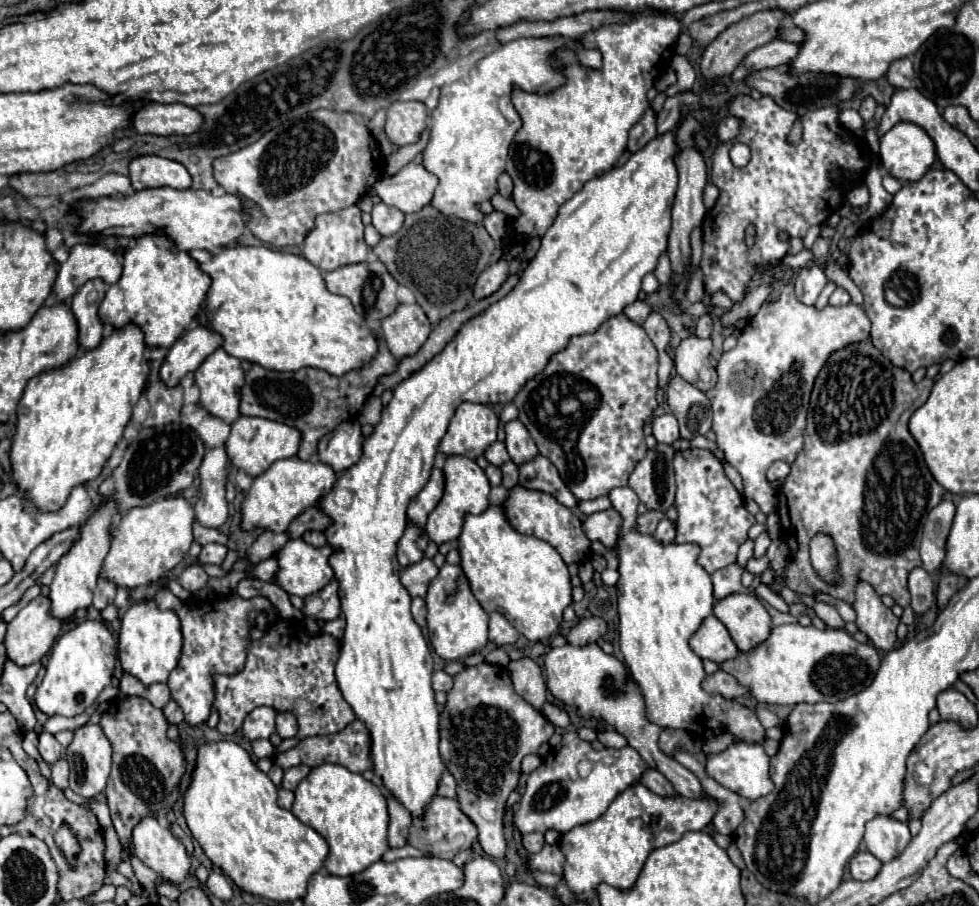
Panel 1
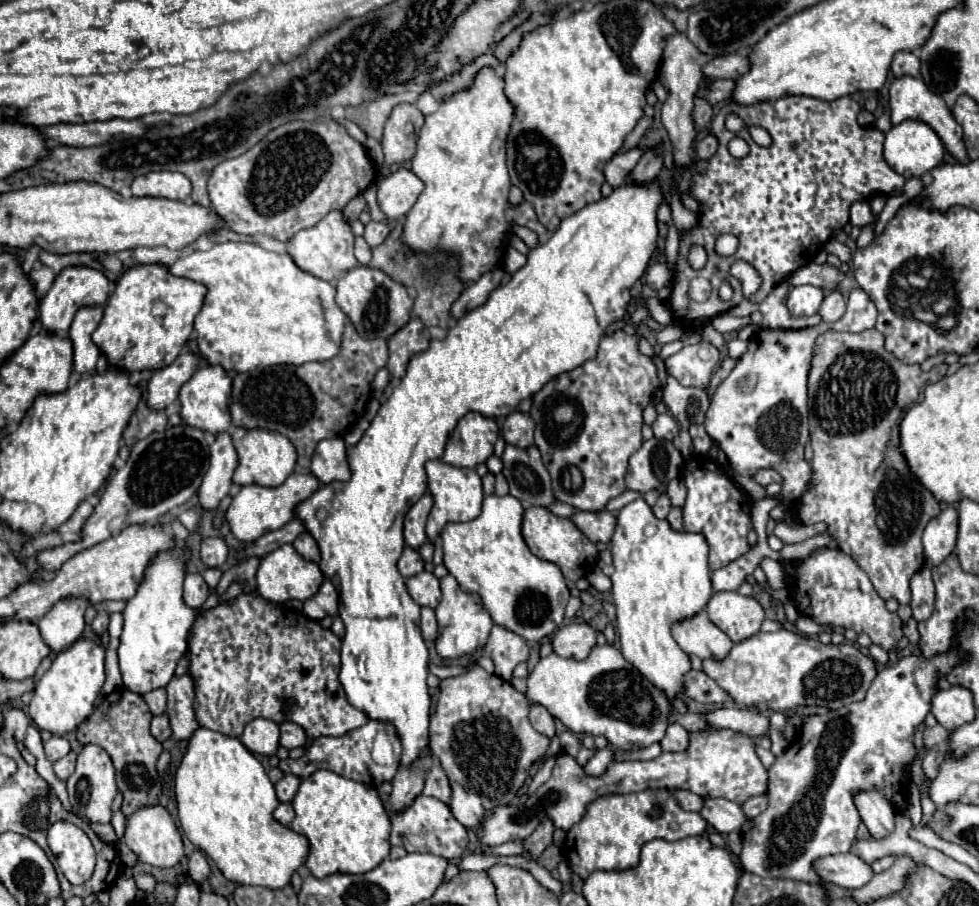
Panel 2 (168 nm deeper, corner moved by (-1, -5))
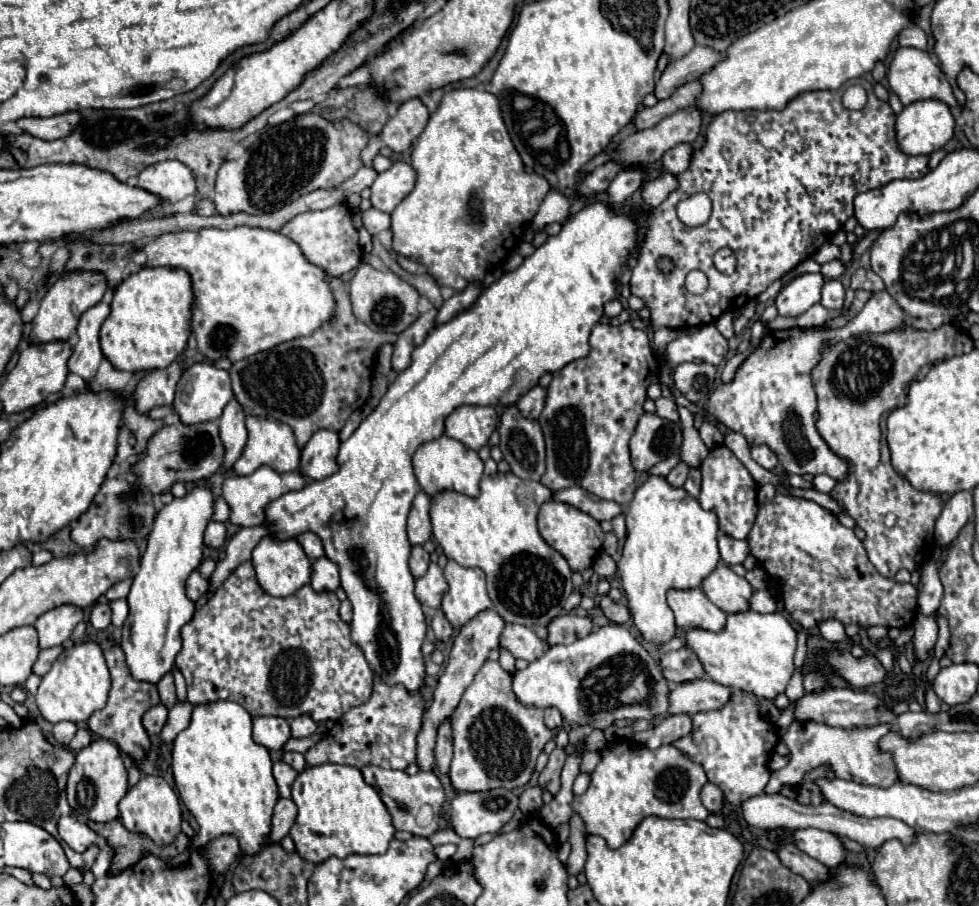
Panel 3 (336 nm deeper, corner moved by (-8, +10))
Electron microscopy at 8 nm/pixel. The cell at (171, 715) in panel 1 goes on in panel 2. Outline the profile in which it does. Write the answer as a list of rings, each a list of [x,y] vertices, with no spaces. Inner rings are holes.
[[[166,713],[152,719],[152,735],[154,735],[158,741],[162,741],[162,743],[172,737],[172,731],[170,731],[170,717],[168,717]]]

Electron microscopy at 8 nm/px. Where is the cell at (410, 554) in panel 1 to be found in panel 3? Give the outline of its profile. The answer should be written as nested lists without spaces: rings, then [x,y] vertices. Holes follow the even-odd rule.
[[[413,546],[411,548],[411,560],[409,560],[411,574],[415,578],[421,578],[427,572],[427,566],[429,566],[429,554],[421,546]]]

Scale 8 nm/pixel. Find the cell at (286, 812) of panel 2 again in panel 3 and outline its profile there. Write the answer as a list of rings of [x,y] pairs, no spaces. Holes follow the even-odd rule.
[[[291,798],[277,800],[275,814],[273,814],[273,826],[271,826],[271,832],[267,836],[267,844],[281,842],[289,834],[293,822],[295,822],[295,816],[297,816],[297,806],[293,804]]]

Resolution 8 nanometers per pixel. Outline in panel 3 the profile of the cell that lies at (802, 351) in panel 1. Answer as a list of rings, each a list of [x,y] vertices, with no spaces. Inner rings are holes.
[[[875,292],[873,298],[863,306],[863,310],[843,328],[839,330],[825,330],[825,328],[791,328],[787,340],[777,340],[773,342],[773,334],[767,334],[761,340],[761,346],[741,364],[741,368],[735,374],[735,380],[729,384],[717,386],[717,390],[711,394],[707,402],[707,412],[721,420],[727,428],[743,434],[749,444],[767,444],[783,464],[785,472],[789,474],[827,474],[835,480],[847,480],[847,462],[839,458],[827,442],[819,436],[815,428],[815,408],[817,408],[817,398],[811,382],[811,370],[819,364],[821,360],[821,350],[829,344],[837,344],[837,340],[847,340],[849,336],[859,336],[859,334],[877,334],[877,332],[895,332],[905,326],[905,312],[903,308],[889,296],[889,292]]]

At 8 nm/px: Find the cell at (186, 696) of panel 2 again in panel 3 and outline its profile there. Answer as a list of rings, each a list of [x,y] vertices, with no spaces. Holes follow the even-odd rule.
[[[185,702],[185,704],[175,704],[175,706],[169,710],[169,718],[167,718],[167,722],[165,722],[165,726],[163,726],[161,734],[159,734],[159,738],[161,738],[163,744],[173,742],[175,736],[189,726],[191,710],[193,710],[193,706],[191,706],[189,702]]]

